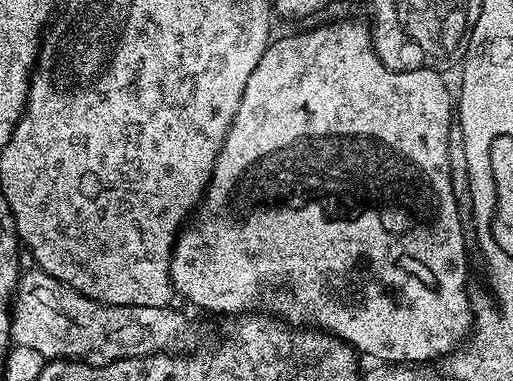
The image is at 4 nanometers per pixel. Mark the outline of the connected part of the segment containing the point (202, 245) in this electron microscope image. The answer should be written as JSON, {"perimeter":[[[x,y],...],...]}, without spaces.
{"perimeter":[[[348,18],[345,22],[316,26],[277,42],[276,39],[269,41],[266,52],[262,52],[262,60],[258,60],[254,72],[250,72],[250,80],[246,80],[242,104],[238,104],[238,112],[218,152],[212,178],[204,189],[194,217],[176,236],[172,259],[168,262],[173,291],[186,301],[216,314],[239,316],[265,308],[277,310],[272,312],[283,321],[311,324],[335,334],[353,350],[361,355],[369,354],[380,364],[428,364],[424,362],[431,358],[440,360],[451,354],[474,329],[474,306],[468,303],[468,242],[464,239],[464,222],[456,203],[452,154],[448,151],[448,137],[454,134],[454,94],[448,91],[444,78],[439,70],[386,68],[372,47],[372,31],[367,21],[355,22]]]}

